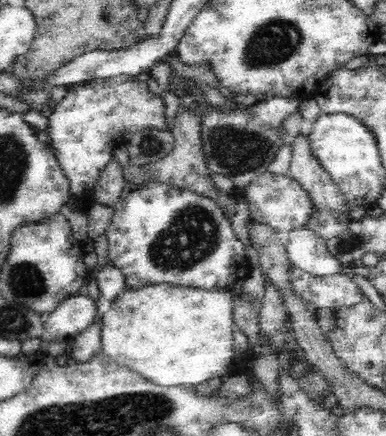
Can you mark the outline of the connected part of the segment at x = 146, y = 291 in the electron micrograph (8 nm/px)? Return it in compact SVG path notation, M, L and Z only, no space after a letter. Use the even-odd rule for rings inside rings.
M144 284L138 288L126 287L111 302L110 309L100 314L100 354L117 364L137 372L142 378L162 387L188 386L208 382L210 378L224 378L232 365L234 296L214 288L195 288L182 284Z

